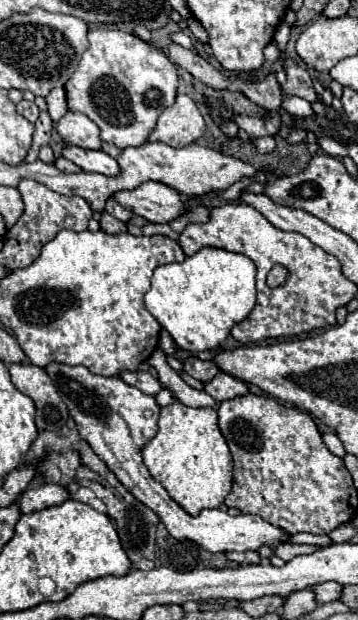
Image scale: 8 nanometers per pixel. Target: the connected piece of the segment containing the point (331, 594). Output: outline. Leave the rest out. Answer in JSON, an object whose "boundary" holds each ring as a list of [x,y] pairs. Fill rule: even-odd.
{"boundary":[[[320,583],[318,587],[312,587],[316,593],[318,603],[330,603],[338,601],[342,597],[342,585],[340,583]]]}

